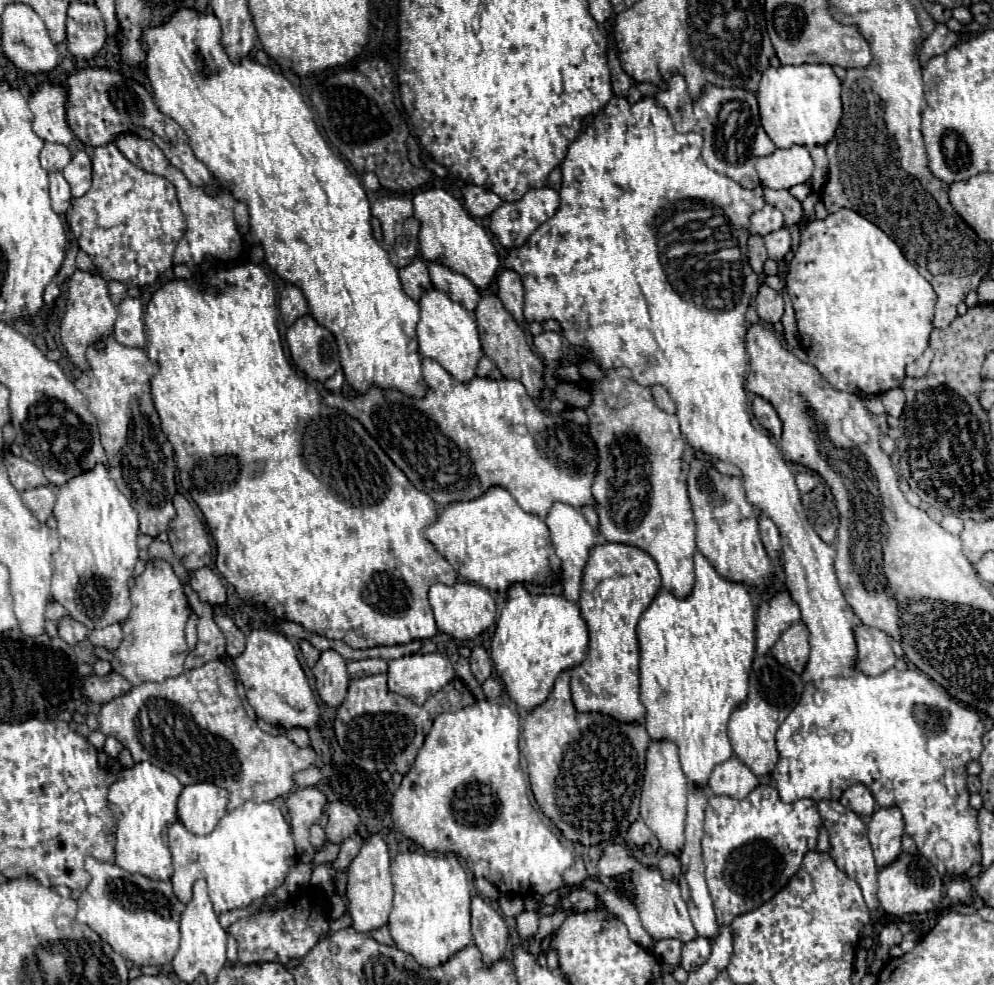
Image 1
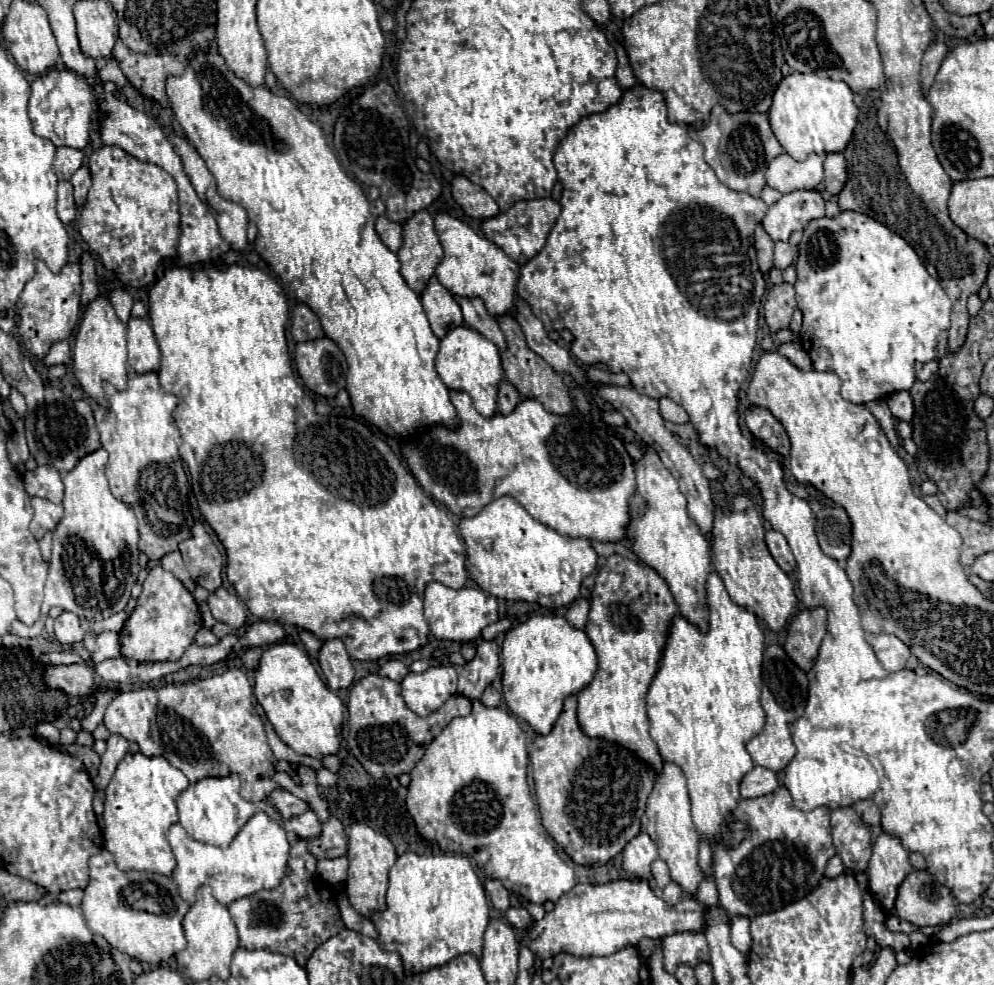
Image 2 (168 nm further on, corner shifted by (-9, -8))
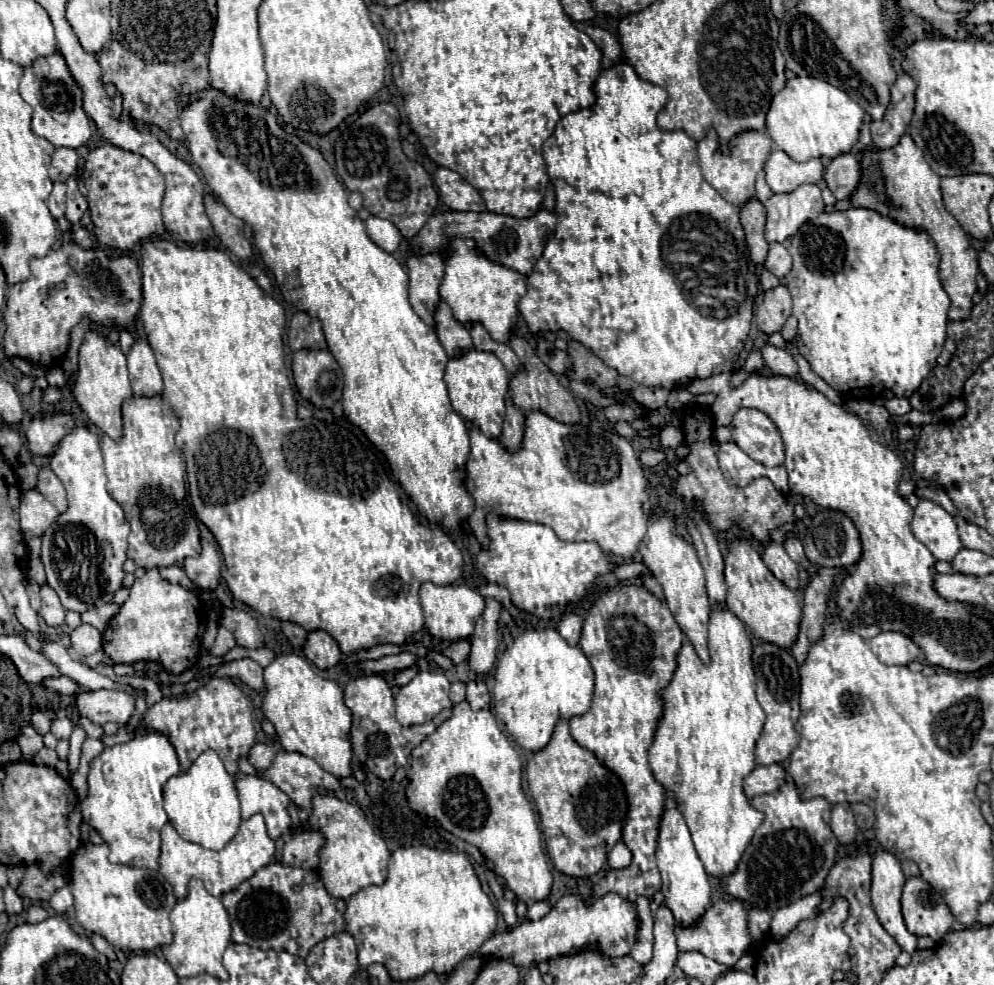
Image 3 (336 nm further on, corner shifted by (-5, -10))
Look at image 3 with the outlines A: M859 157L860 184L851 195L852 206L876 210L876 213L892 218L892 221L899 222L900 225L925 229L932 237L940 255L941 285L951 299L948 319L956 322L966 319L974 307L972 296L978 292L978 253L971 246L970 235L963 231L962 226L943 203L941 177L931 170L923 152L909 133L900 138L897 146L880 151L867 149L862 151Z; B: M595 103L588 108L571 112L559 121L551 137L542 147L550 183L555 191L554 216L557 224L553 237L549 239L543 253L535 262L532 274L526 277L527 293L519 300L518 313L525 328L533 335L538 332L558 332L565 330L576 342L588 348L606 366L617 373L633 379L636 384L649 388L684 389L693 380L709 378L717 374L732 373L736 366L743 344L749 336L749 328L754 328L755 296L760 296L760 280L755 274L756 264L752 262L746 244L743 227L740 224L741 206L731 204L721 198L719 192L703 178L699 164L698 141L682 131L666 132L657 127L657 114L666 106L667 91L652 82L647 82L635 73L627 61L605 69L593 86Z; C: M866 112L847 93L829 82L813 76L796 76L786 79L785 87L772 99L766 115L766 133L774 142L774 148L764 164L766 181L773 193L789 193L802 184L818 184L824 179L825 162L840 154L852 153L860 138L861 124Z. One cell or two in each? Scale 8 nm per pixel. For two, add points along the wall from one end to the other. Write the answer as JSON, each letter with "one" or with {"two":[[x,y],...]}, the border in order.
{"A":"one","B":"one","C":{"two":[[774,148],[782,149],[796,161],[802,162],[813,157],[819,157],[823,161]]}}

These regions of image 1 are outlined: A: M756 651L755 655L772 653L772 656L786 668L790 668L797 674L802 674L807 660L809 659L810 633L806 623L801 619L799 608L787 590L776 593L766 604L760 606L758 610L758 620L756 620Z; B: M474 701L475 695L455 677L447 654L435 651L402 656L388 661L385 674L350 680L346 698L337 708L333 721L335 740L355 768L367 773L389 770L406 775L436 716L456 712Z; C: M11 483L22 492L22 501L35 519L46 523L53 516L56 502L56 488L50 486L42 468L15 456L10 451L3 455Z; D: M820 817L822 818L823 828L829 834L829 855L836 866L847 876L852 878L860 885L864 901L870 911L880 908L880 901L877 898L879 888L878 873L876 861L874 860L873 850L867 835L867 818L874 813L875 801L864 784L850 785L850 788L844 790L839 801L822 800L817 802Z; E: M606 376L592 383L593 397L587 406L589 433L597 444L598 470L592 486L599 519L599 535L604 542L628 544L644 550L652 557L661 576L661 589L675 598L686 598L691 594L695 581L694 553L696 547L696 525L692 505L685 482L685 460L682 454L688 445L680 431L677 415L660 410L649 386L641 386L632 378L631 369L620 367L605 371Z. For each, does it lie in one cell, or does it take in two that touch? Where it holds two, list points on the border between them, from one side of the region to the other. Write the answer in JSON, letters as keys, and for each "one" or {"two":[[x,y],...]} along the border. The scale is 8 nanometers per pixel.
{"A":{"two":[[801,619],[792,623],[775,640],[770,651]]},"B":{"two":[[387,673],[387,686],[395,693],[399,693],[417,705],[455,677]]},"C":{"two":[[49,486],[32,487],[22,492]]},"D":{"two":[[838,801],[851,809],[864,819]]},"E":"one"}

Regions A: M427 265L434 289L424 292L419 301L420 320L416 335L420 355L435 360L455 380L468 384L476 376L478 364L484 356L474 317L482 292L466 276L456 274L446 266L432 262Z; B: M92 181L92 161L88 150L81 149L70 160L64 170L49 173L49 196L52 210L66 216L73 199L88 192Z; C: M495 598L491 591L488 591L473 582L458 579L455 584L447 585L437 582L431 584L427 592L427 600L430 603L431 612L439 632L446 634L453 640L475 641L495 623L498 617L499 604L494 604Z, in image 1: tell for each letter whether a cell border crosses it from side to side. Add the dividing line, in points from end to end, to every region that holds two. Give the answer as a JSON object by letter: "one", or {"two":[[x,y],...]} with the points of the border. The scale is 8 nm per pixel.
{"A":{"two":[[434,289],[443,291],[473,314]]},"B":{"two":[[61,171],[60,173],[67,181],[73,198]]},"C":"one"}

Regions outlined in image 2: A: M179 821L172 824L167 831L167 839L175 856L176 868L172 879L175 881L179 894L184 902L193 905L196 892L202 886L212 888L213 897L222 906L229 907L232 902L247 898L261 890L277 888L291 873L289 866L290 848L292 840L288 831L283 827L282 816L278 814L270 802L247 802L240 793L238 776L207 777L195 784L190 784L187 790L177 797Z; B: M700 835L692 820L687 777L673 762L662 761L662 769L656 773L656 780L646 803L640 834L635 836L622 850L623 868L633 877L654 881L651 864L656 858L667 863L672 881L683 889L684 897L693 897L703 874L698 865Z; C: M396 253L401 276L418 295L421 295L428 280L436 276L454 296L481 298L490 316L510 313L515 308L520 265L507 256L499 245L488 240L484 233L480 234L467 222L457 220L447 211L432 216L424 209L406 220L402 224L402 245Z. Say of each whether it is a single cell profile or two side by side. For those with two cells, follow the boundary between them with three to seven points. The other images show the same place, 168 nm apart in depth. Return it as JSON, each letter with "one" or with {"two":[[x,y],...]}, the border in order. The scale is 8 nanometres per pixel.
{"A":{"two":[[280,821],[259,809],[238,830],[225,847],[194,839],[184,831],[178,822]]},"B":{"two":[[640,831],[642,830],[654,843],[658,857]]},"C":{"two":[[434,216],[432,218],[433,227],[442,248],[442,258],[434,268],[434,275]]}}

